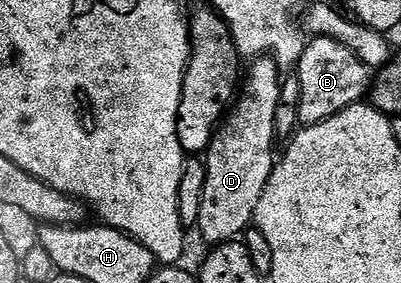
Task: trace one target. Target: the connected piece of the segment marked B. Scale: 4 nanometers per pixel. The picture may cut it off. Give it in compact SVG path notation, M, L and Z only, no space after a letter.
M322 35L310 38L305 45L295 68L299 81L300 98L298 103L298 121L301 127L310 127L333 119L340 111L347 111L351 105L362 102L371 91L371 69L347 45L331 41L331 37Z

